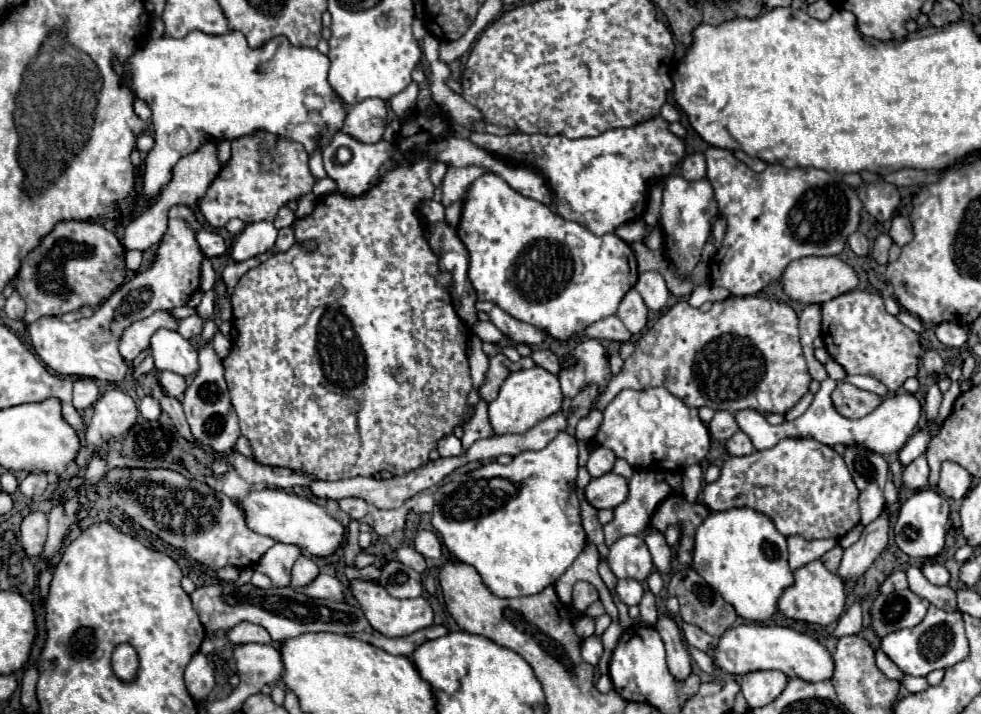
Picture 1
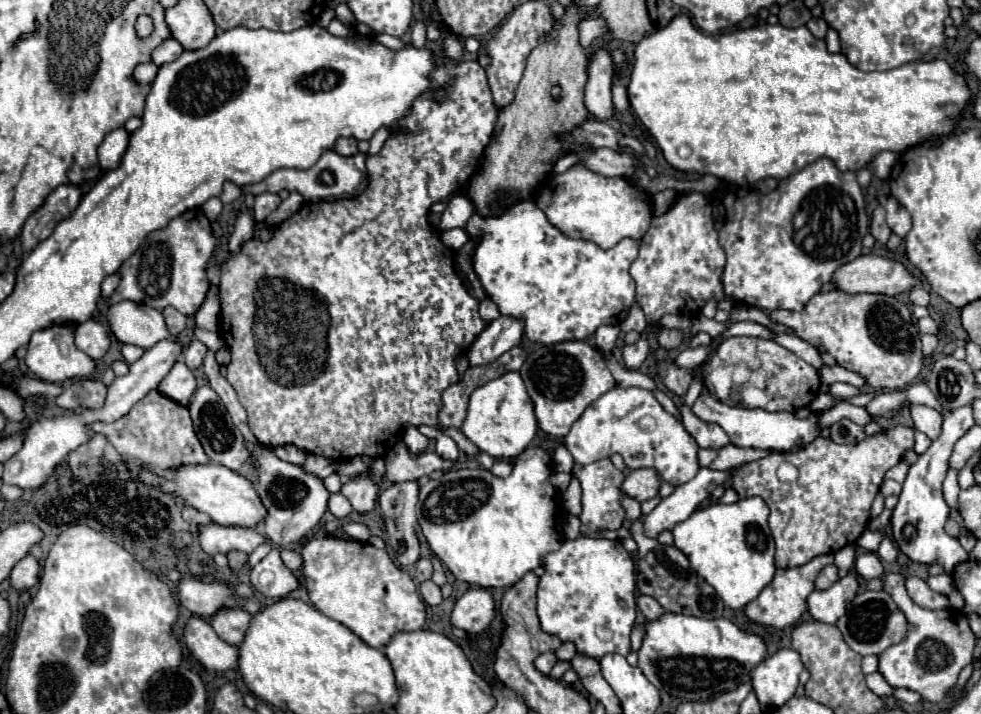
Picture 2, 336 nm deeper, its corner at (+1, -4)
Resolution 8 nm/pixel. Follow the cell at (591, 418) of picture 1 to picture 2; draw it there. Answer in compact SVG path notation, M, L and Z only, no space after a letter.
M563 341L545 345L527 357L523 369L519 369L519 375L523 377L527 393L535 403L539 427L557 439L563 439L569 433L571 425L581 417L591 401L617 385L611 371L607 369L603 353L591 347L587 341Z

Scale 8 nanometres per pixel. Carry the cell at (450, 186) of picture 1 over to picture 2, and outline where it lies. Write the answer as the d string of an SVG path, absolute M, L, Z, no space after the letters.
M455 195L447 209L443 211L443 217L441 217L441 229L453 229L453 227L465 227L467 219L473 215L475 207L471 205L471 199L465 197L465 195Z

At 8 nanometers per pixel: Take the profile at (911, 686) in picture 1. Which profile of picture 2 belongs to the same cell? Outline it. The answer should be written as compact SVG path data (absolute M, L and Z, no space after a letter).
M871 673L871 675L867 675L867 687L869 687L873 693L881 695L881 697L893 695L893 687L885 681L885 677L883 677L881 673Z

